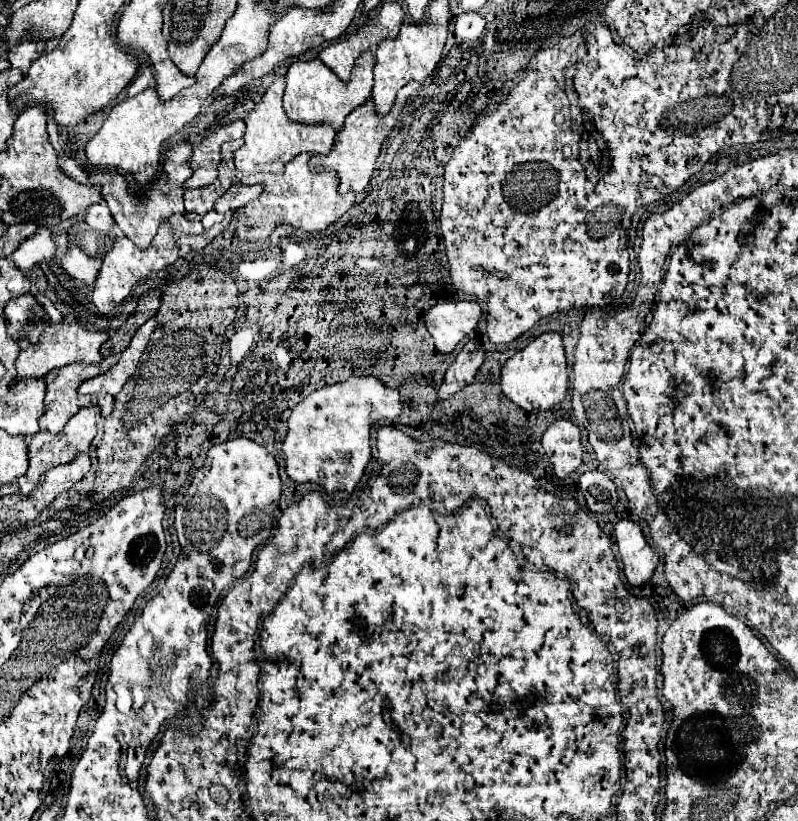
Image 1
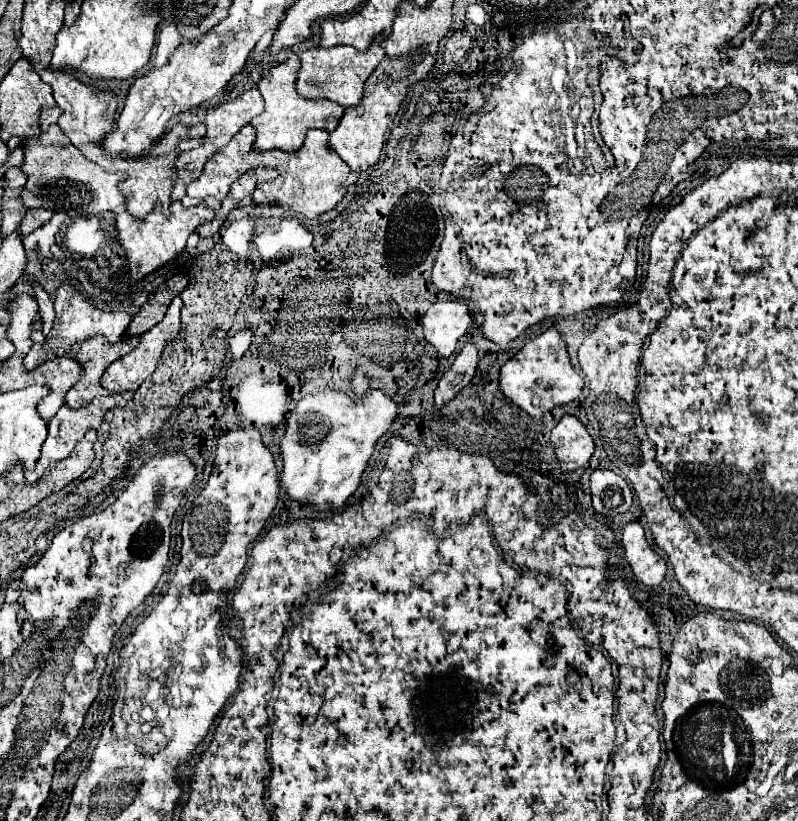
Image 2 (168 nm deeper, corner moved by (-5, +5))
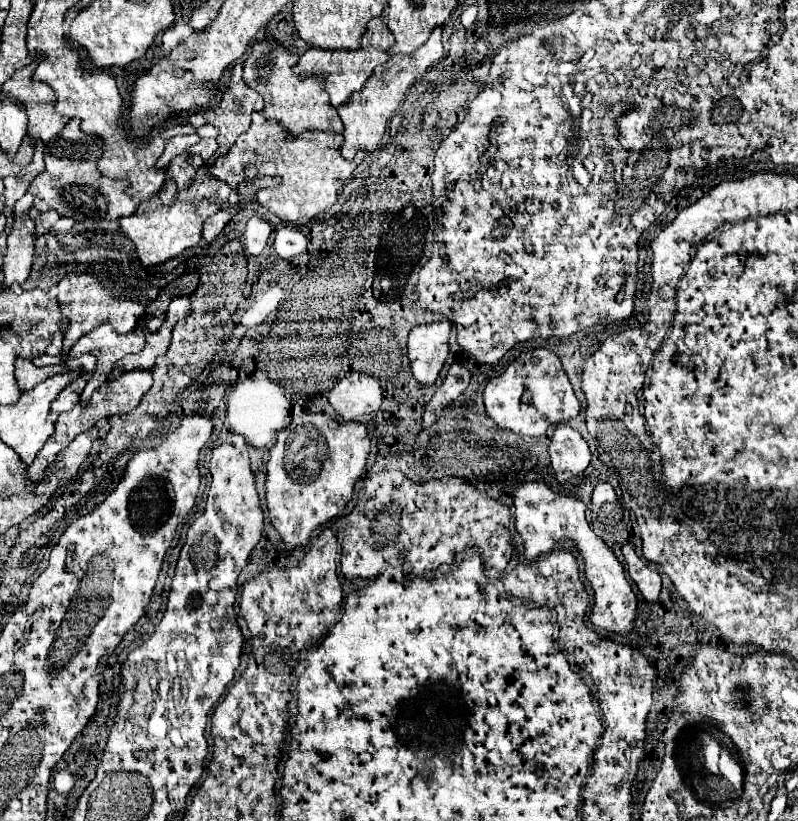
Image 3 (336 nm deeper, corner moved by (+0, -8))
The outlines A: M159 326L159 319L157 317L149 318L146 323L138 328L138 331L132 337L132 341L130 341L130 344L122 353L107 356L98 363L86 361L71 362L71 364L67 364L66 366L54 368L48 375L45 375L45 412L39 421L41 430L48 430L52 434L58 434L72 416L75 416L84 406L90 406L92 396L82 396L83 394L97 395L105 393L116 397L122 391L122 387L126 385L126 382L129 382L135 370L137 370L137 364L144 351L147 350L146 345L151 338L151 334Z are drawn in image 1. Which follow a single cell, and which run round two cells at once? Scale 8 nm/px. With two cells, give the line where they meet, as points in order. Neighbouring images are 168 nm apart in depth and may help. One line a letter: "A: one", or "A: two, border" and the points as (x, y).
A: two, border (121, 353), (119, 360), (106, 371), (86, 379), (77, 388), (82, 394)

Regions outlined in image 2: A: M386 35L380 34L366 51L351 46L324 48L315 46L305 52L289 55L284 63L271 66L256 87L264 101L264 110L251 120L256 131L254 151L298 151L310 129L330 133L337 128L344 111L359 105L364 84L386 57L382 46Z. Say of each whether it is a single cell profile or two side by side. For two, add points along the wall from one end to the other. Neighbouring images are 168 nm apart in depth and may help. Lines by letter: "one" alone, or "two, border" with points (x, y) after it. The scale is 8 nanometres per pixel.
A: two, border (298, 54), (299, 67), (294, 83), (295, 90), (304, 98), (332, 100), (346, 109)

